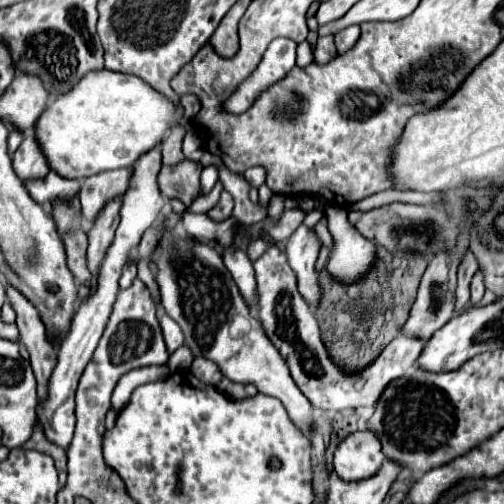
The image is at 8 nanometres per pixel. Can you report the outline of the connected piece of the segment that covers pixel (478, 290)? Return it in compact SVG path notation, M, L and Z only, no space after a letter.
M479 269L477 275L471 281L471 303L477 303L485 293L485 283L483 283L483 271Z

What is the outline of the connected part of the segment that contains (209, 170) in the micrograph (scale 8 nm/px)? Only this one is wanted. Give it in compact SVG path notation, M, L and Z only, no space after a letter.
M215 166L204 168L201 172L201 193L197 197L207 195L215 187L217 179L219 179L219 175L217 175L217 168Z

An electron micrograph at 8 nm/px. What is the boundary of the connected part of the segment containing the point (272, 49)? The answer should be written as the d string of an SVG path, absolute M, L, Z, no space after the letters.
M289 38L274 39L265 51L255 73L241 83L241 87L227 99L225 105L231 107L231 111L241 113L245 107L251 105L251 99L259 95L259 91L267 89L275 83L275 79L283 79L285 73L289 73L296 65L297 43Z

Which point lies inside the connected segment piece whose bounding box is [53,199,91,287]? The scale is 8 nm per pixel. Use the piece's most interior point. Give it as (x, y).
(68, 220)

